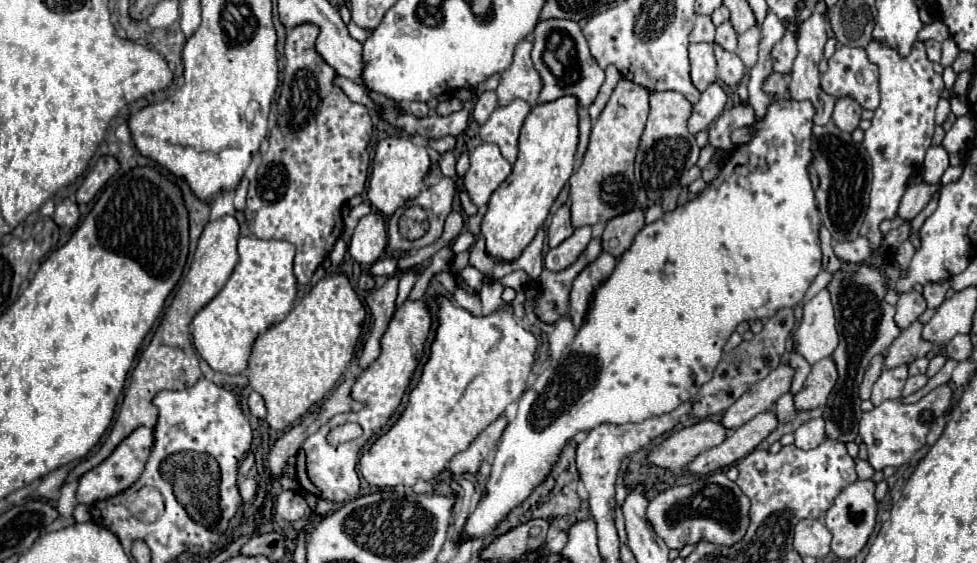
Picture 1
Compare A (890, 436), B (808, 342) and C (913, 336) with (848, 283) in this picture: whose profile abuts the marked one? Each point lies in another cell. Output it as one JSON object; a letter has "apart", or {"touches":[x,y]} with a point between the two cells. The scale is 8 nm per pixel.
{"A":{"touches":[859,423]},"B":{"touches":[834,319]},"C":{"touches":[892,342]}}

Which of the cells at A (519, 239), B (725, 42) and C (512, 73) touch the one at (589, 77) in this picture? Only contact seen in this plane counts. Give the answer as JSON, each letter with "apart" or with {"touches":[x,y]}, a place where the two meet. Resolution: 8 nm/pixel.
{"A":{"touches":[561,98]},"B":"apart","C":{"touches":[536,69]}}

